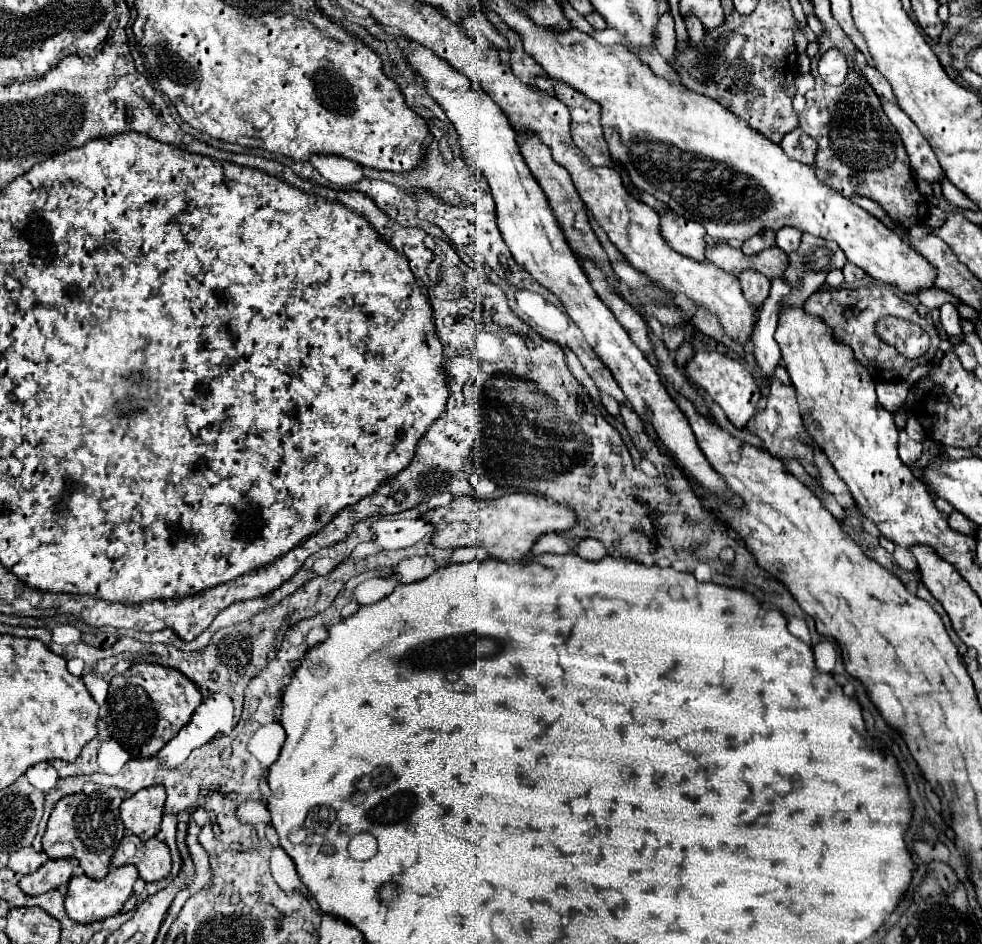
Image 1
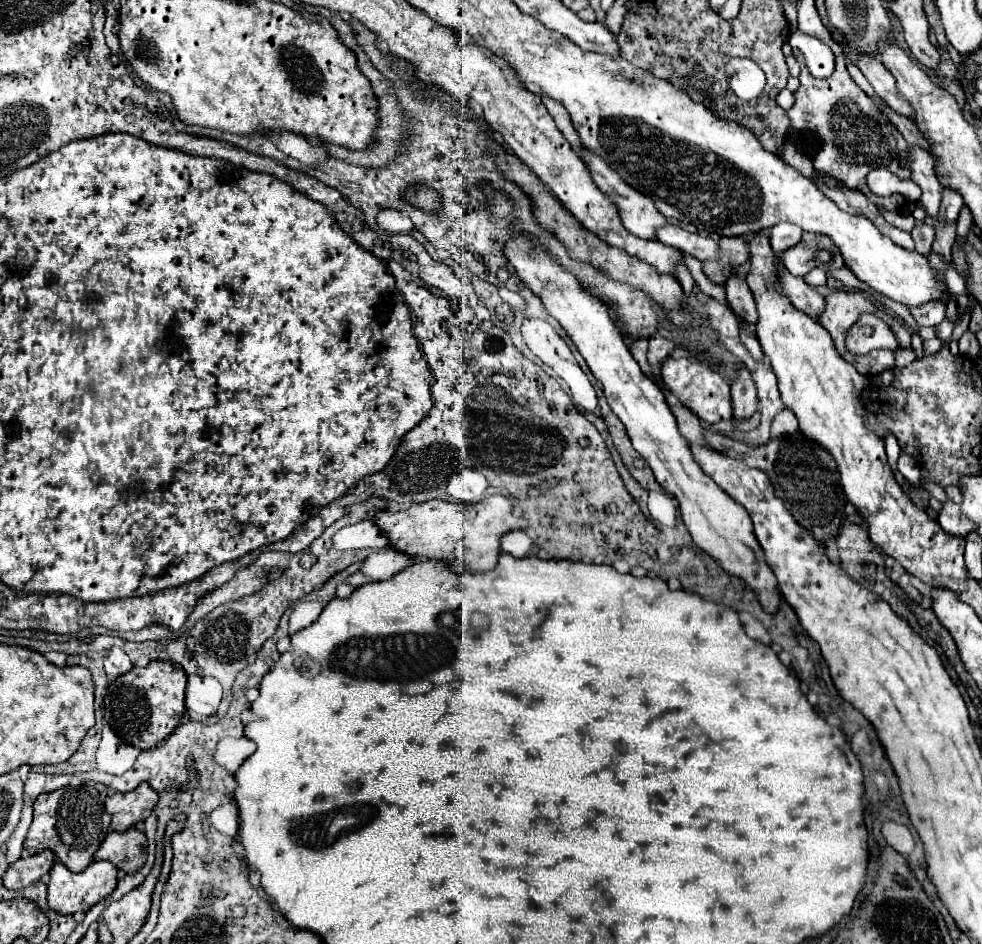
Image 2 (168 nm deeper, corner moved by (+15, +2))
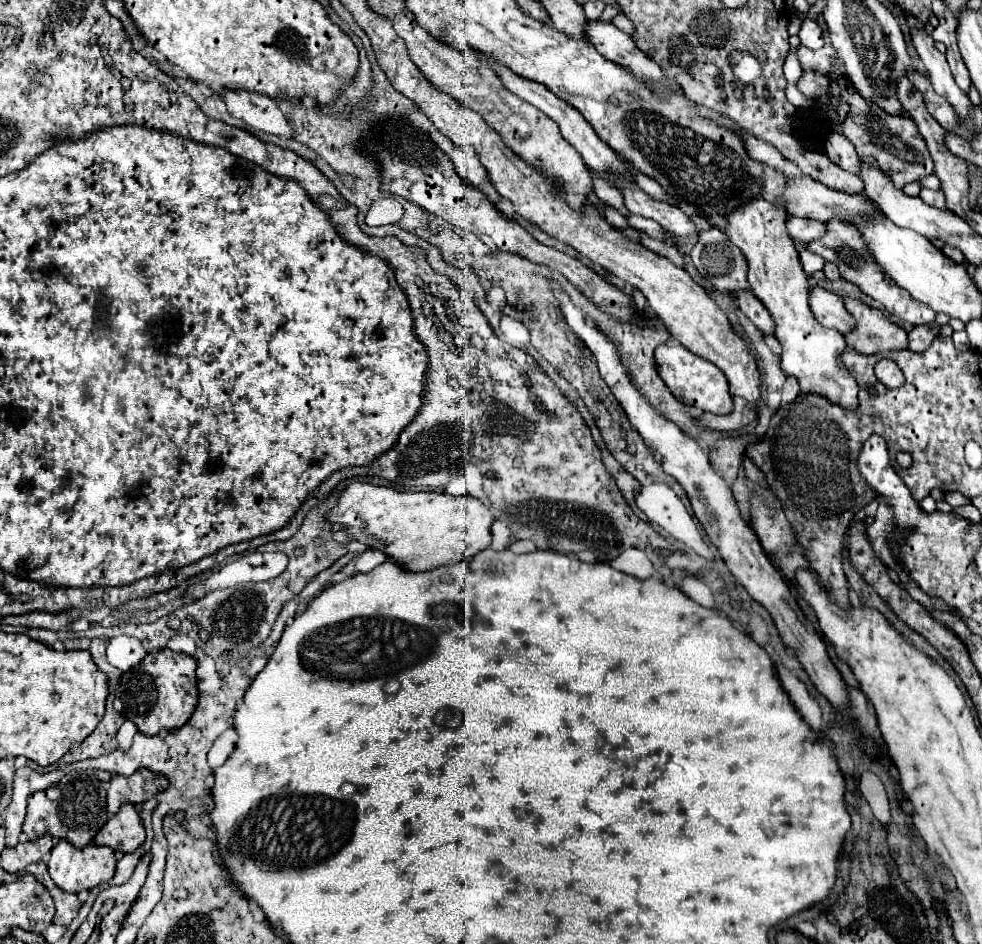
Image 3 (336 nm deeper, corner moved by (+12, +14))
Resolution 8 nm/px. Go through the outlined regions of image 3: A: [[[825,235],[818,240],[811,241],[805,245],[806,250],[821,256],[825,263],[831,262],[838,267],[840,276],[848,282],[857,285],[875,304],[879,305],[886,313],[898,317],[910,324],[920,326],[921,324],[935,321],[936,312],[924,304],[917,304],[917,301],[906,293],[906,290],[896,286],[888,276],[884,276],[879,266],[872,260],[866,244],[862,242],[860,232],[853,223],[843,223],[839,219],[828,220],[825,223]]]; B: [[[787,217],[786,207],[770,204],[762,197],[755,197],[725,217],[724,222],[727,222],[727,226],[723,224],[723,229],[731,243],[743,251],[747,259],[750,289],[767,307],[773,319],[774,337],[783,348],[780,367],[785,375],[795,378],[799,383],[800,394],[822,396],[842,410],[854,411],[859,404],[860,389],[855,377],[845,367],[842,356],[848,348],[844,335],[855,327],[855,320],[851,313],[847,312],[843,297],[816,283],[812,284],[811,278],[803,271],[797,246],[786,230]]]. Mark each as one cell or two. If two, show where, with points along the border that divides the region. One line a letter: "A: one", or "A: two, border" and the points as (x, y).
A: one
B: two, border (811, 283), (807, 295), (807, 302), (811, 313), (823, 325), (834, 328), (844, 334)

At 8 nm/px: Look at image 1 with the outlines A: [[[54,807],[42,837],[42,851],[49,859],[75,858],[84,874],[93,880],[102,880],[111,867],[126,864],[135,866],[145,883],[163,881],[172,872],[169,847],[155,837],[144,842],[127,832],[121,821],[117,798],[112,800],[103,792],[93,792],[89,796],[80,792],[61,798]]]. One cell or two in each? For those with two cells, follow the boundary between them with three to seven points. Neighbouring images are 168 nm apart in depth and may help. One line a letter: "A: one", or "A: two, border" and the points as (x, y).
A: two, border (127, 832), (120, 839), (112, 853), (112, 866)

